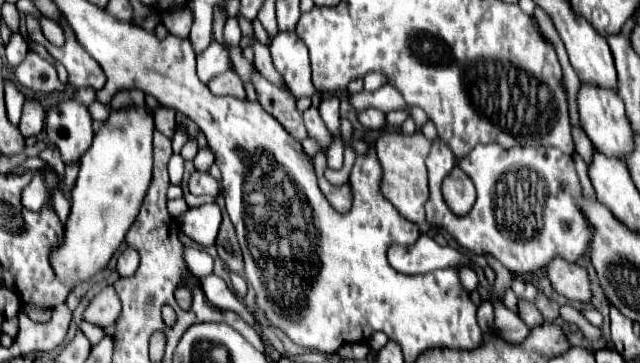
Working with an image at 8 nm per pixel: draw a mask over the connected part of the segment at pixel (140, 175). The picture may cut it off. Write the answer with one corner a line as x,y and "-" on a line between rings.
119,109
111,111
109,119
101,125
101,129
93,137
91,149
81,157
79,165
79,177
75,181
75,187
71,191
71,215
65,223
65,243
63,247
55,249
51,253
51,265
61,281
69,283
71,287
77,287
81,281
91,279
95,273
107,267
113,253
123,243
129,227
133,225
141,203
145,199
145,193
151,183
151,171
153,171
153,113
147,109

